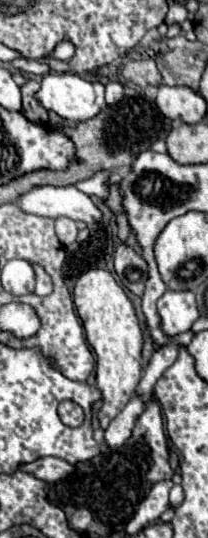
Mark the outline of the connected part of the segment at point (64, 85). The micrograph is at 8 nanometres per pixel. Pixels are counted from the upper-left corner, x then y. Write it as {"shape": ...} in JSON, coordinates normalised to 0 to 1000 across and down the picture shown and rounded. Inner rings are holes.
{"shape":[[[245,132],[207,139],[168,184],[207,203],[274,210],[332,229],[370,229],[418,225],[486,206],[505,195],[495,169],[495,158],[428,154],[380,139]]]}

